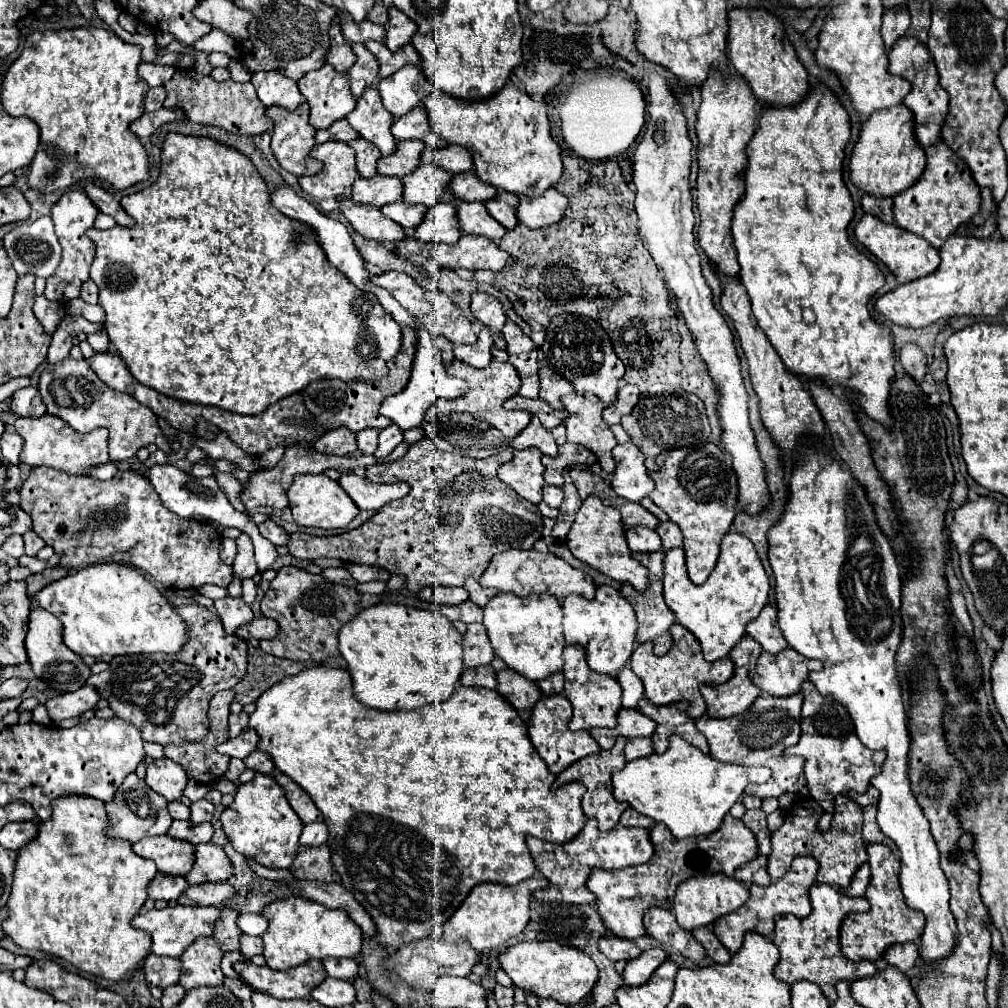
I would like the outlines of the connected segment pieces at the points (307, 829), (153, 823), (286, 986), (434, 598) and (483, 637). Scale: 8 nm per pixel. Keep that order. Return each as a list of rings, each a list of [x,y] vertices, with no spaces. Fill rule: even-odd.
[[[310,823],[304,825],[302,835],[300,835],[300,845],[302,847],[320,847],[328,841],[328,829],[324,823]]]
[[[130,773],[124,779],[124,783],[114,793],[112,801],[106,803],[106,811],[108,811],[108,817],[112,821],[110,837],[128,839],[130,843],[136,843],[144,837],[164,835],[172,823],[172,817],[168,813],[168,801],[162,795],[158,795],[156,791],[152,791],[144,779],[138,779],[136,773]]]
[[[238,961],[234,963],[234,971],[246,985],[276,999],[308,999],[312,989],[326,979],[320,961],[306,961],[288,971],[274,971],[270,967],[258,967],[252,961]]]
[[[428,585],[418,591],[418,597],[423,601],[431,601],[435,604],[458,605],[468,599],[466,589],[462,587],[434,587]]]
[[[470,623],[464,635],[464,665],[480,667],[494,659],[494,649],[490,645],[486,627],[482,623]]]

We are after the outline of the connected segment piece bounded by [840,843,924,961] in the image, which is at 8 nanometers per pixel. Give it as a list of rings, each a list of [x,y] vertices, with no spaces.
[[[880,843],[868,845],[868,863],[872,869],[872,879],[866,889],[866,899],[870,903],[870,911],[866,913],[852,913],[842,921],[840,929],[840,947],[844,957],[850,961],[870,959],[876,961],[890,945],[896,943],[910,943],[914,939],[920,939],[924,929],[924,915],[916,909],[910,909],[904,901],[898,873],[900,873],[900,861],[894,857],[894,853]]]

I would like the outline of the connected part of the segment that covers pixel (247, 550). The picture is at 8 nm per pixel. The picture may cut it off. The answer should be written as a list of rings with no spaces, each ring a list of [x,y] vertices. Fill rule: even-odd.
[[[242,533],[238,539],[236,539],[236,545],[238,545],[238,555],[234,559],[234,577],[236,579],[244,579],[248,575],[256,575],[258,569],[256,569],[256,563],[254,563],[254,549],[252,549],[252,539]]]

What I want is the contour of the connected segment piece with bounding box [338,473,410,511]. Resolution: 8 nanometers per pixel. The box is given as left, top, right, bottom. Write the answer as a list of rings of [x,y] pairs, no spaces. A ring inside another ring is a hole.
[[[344,473],[338,483],[342,489],[352,497],[352,501],[360,509],[372,509],[378,511],[382,505],[386,505],[392,499],[406,497],[410,487],[406,483],[394,483],[394,485],[376,485],[370,483],[366,477],[360,477],[356,473]]]

